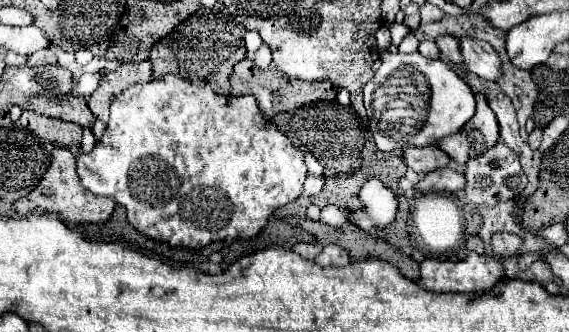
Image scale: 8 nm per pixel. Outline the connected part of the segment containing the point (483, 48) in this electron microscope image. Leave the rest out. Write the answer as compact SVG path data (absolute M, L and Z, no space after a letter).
M460 36L458 42L462 60L470 72L490 82L496 82L500 78L500 58L498 52L488 42L470 36Z

